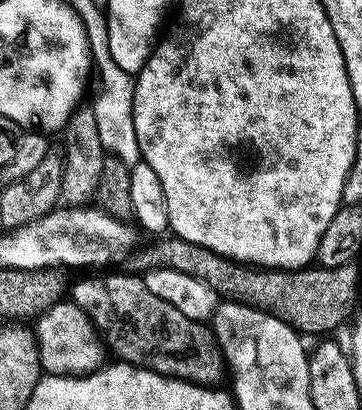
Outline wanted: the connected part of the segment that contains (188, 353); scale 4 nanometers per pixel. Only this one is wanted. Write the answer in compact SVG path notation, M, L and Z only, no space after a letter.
M120 271L105 272L105 277L84 277L72 285L71 303L92 322L101 342L111 352L113 349L121 362L150 369L163 377L219 382L216 380L225 376L226 366L211 328L203 321L186 319L182 311L146 291L143 276L116 272Z

